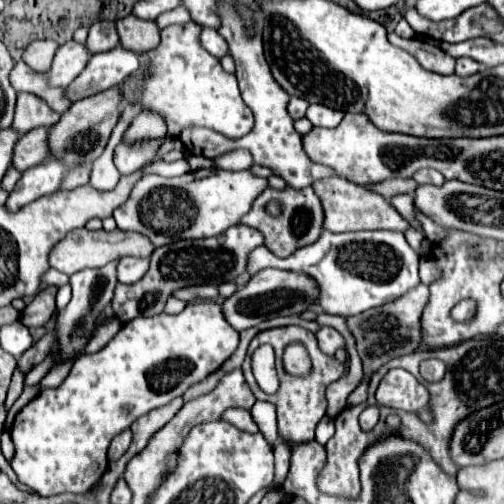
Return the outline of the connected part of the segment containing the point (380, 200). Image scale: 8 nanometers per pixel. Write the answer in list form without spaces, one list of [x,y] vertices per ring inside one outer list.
[[[319,179],[313,185],[313,191],[321,199],[323,205],[323,229],[331,233],[343,233],[343,231],[361,231],[361,229],[393,229],[393,231],[405,231],[409,227],[407,219],[403,219],[395,207],[389,203],[389,199],[367,191],[363,187],[357,187],[345,179]]]

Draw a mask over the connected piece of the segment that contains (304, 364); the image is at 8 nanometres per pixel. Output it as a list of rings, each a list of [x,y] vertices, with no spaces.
[[[289,343],[283,353],[283,369],[289,375],[305,377],[311,373],[311,359],[307,355],[307,349],[303,343]]]

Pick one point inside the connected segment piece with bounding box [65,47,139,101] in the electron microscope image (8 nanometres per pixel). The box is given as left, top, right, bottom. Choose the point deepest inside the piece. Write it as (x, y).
(104, 70)

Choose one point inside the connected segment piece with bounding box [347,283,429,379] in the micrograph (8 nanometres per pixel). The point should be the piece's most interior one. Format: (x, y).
(392, 330)

